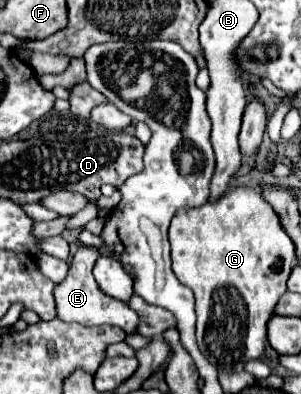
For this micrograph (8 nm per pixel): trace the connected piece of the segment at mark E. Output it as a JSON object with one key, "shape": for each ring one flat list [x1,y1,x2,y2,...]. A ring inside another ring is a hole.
{"shape":[[79,246,79,250,75,252,67,278,63,282,59,282,53,290,55,296,55,304,57,304,57,318,61,318,63,322,77,322,83,326,103,326,103,324,115,324,119,328,123,328,127,334,133,334,137,324,139,324,139,316,125,304,119,300,113,300,111,296,103,294,91,274,93,264,97,260,97,248,89,248,89,246],[105,320,115,320,115,322,105,322]]}

